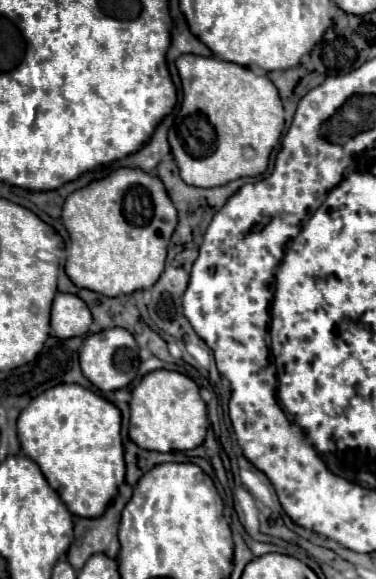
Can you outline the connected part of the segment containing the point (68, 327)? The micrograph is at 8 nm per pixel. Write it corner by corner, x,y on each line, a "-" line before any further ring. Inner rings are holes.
56,293
52,303
52,331
58,339
86,335
92,325
88,305
70,293

